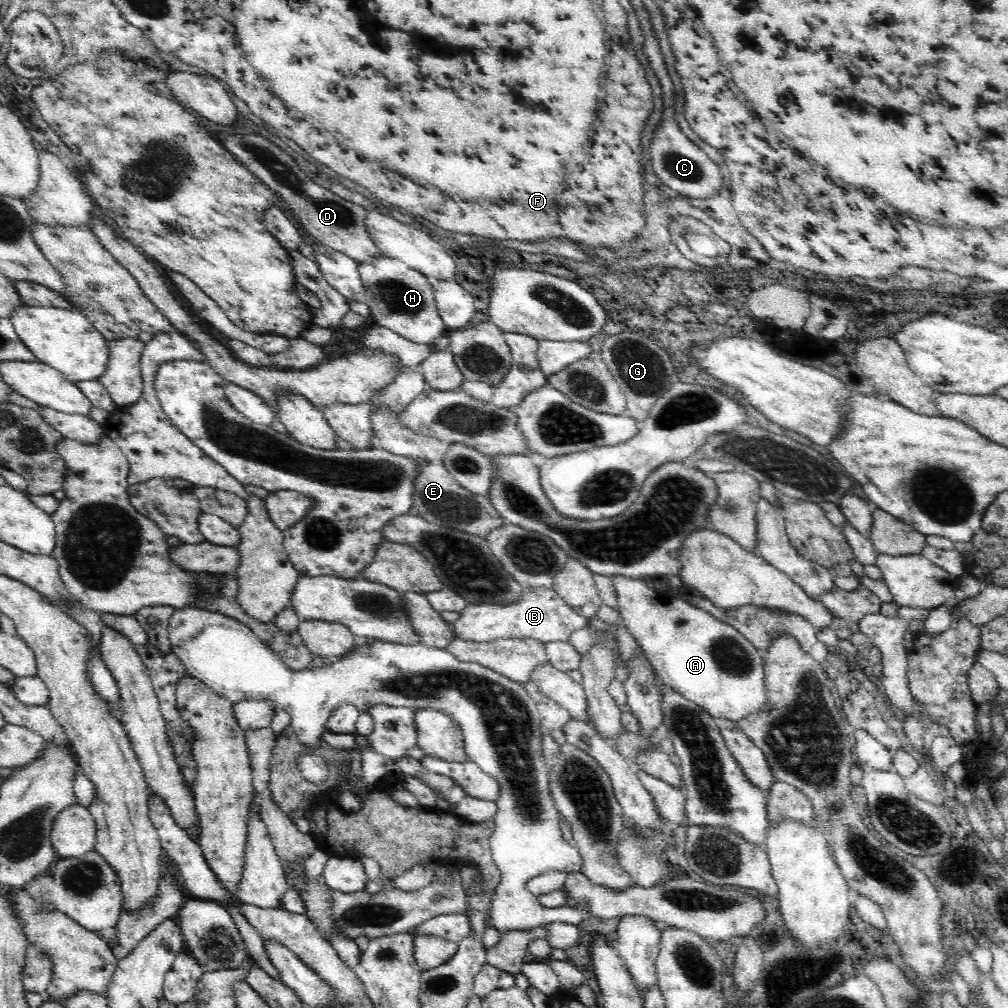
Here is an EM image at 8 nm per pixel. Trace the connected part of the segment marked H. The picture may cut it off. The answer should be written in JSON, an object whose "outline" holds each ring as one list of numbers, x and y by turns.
{"outline":[[382,255,360,262,358,270,364,285,365,301,376,325,388,328,411,342,436,344,447,329,438,312,433,286,424,273,409,268,402,260]]}

